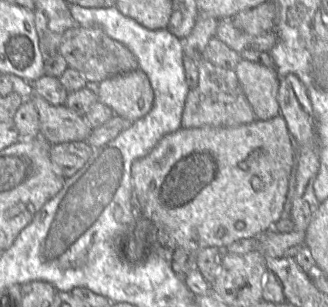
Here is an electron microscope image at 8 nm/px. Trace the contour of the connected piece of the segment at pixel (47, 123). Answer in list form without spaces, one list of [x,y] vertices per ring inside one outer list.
[[[38,95],[29,99],[39,114],[40,137],[51,145],[85,141],[92,128],[84,116],[73,112],[65,105],[54,106]]]

